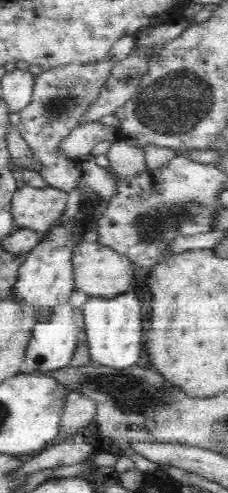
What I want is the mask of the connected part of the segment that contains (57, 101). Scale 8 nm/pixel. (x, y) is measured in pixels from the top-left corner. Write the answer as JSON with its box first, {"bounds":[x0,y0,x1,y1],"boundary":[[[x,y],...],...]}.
{"bounds":[17,55,118,192],"boundary":[[[108,55],[96,64],[64,66],[56,70],[44,70],[36,75],[33,101],[19,110],[21,121],[17,125],[17,131],[30,144],[34,158],[40,162],[40,167],[36,167],[34,171],[37,171],[49,186],[66,192],[78,187],[81,175],[76,159],[61,153],[59,145],[84,119],[87,107],[97,98],[104,82],[110,77],[111,69],[117,63],[118,61]]]}

